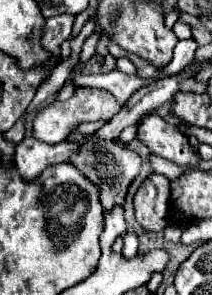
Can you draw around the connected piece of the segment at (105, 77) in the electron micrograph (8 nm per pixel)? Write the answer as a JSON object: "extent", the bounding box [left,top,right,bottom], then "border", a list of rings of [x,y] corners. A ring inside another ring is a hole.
{"extent":[69,69,155,103],"border":[[[117,69],[109,73],[99,73],[90,76],[71,71],[69,78],[75,87],[105,89],[114,95],[120,103],[125,103],[141,87],[155,82],[154,79],[141,79],[136,75],[126,75]]]}

